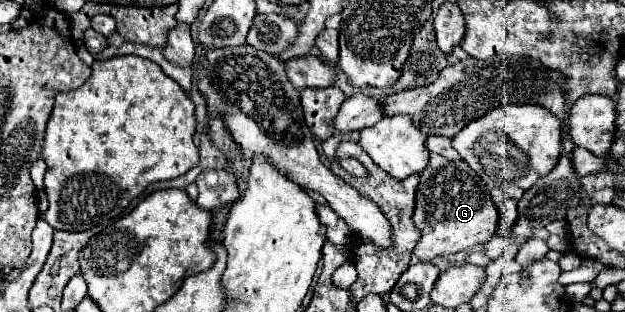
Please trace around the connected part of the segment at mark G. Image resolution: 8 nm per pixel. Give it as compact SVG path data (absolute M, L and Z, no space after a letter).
M431 155L431 161L421 173L421 181L415 193L413 223L421 231L421 239L415 245L413 255L419 261L431 261L439 255L447 257L473 245L487 243L497 231L499 213L491 201L487 187L463 159L445 159L443 155Z

